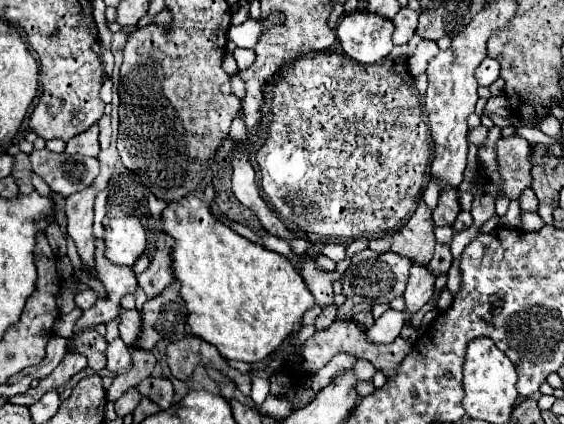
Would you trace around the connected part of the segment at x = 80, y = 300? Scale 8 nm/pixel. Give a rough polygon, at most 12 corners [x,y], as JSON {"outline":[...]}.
{"outline":[[85,289],[75,295],[81,309],[89,309],[99,299],[99,293]]}

